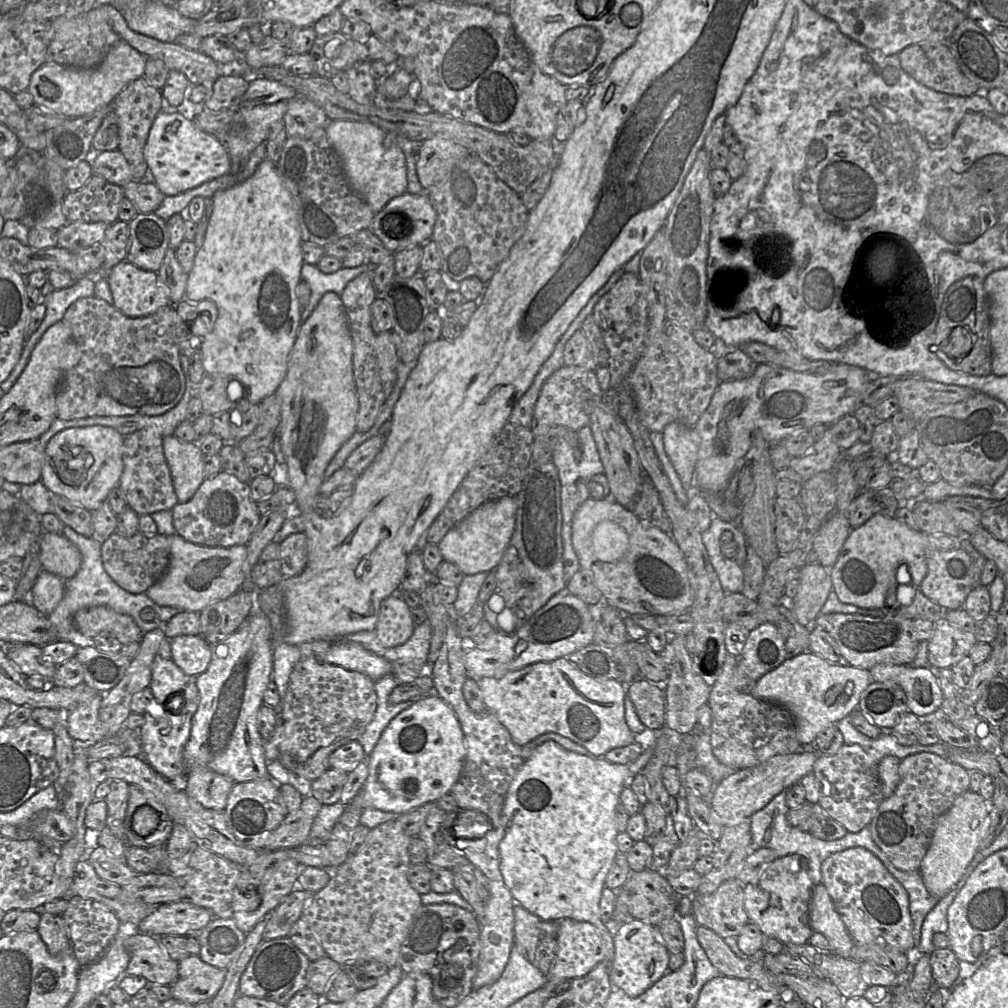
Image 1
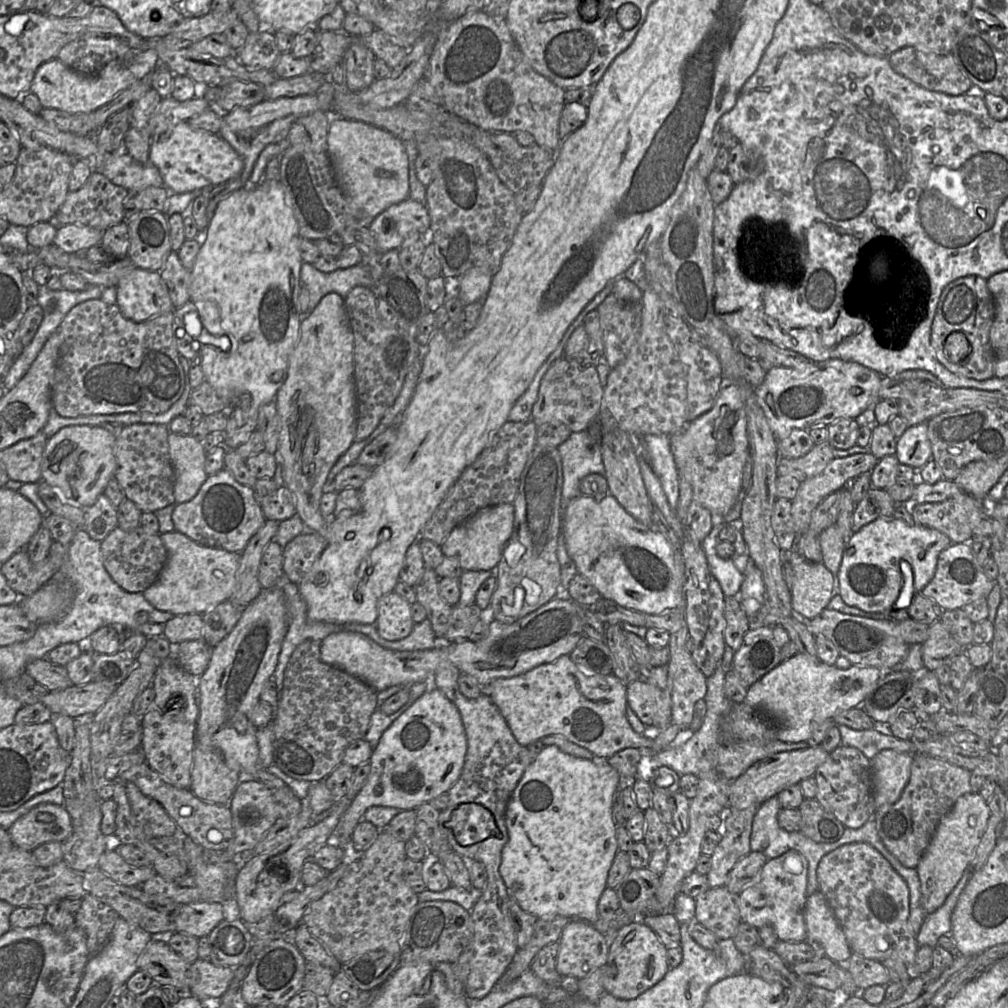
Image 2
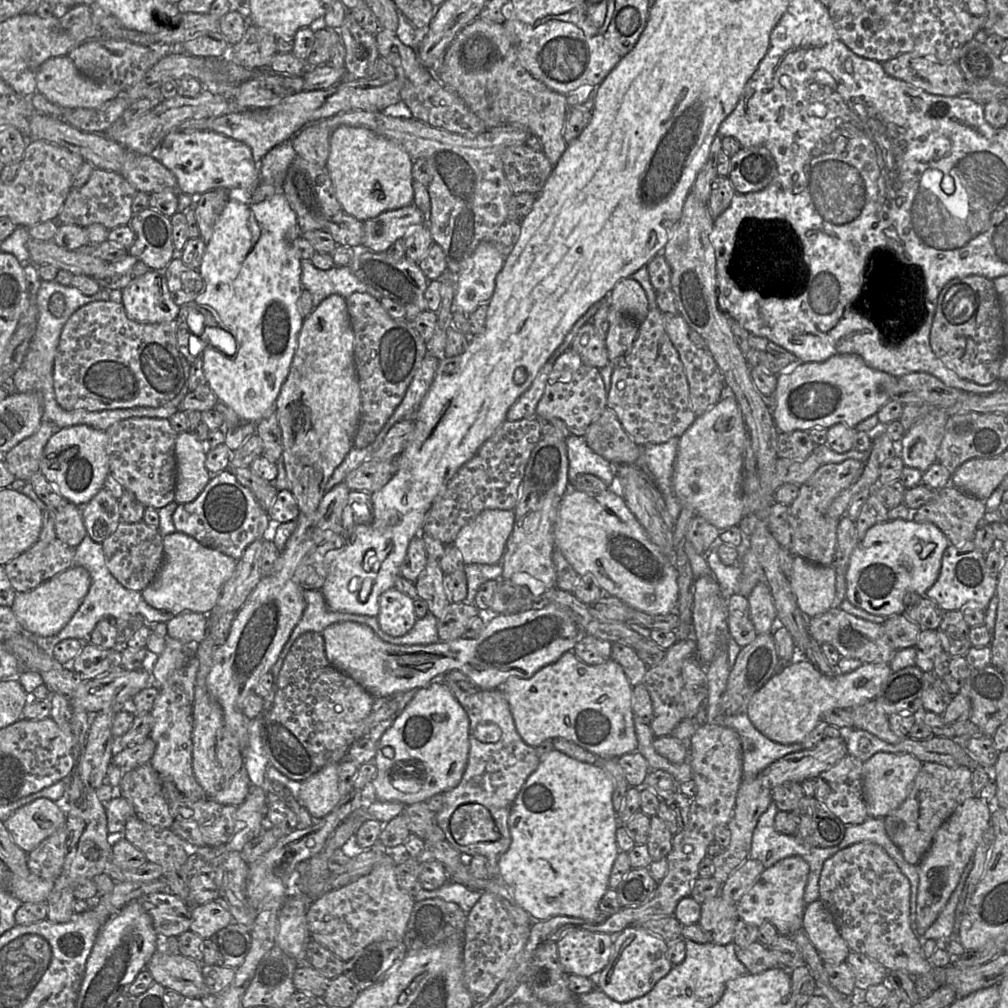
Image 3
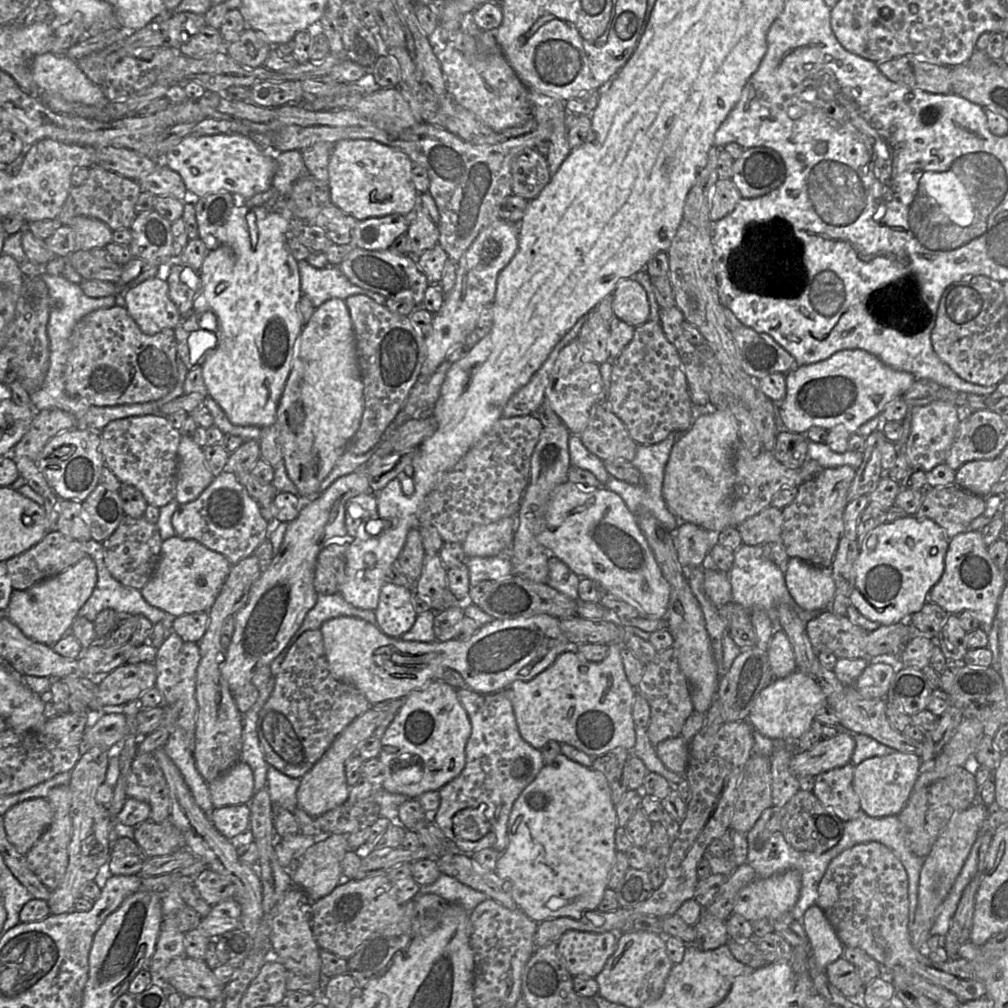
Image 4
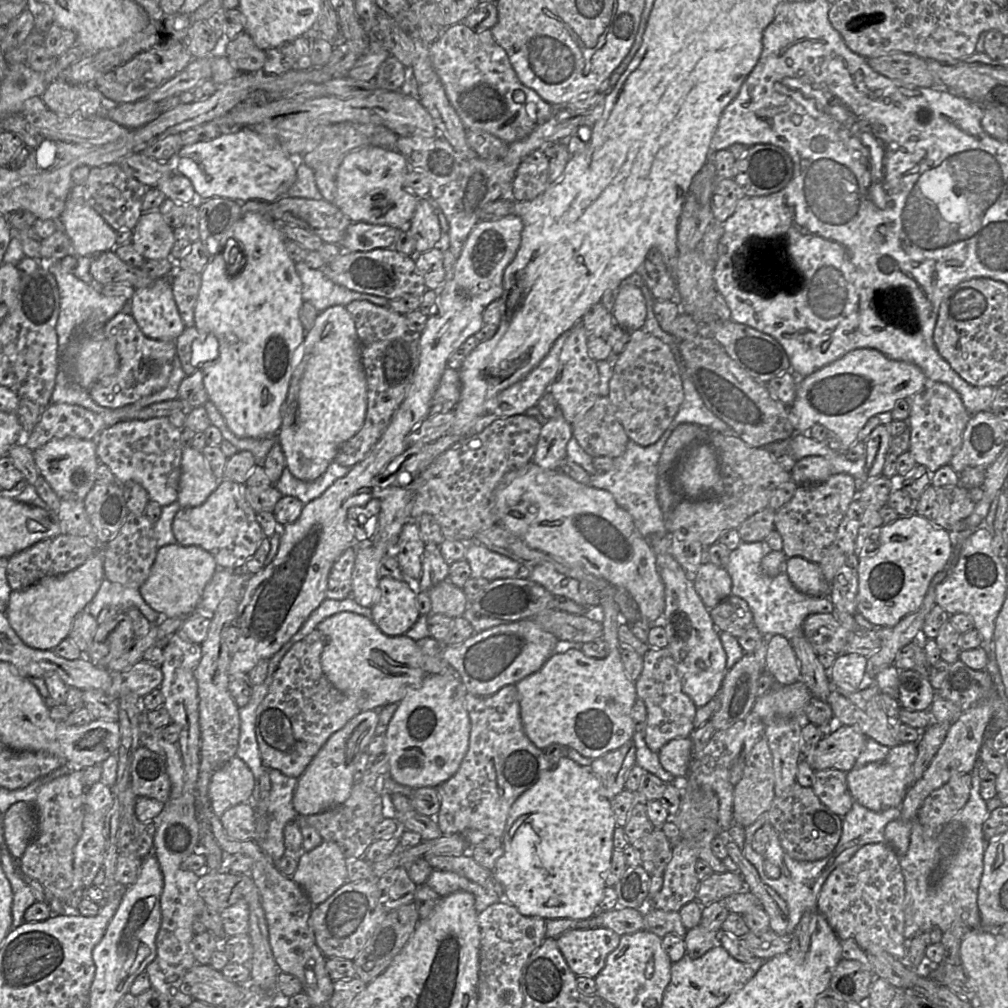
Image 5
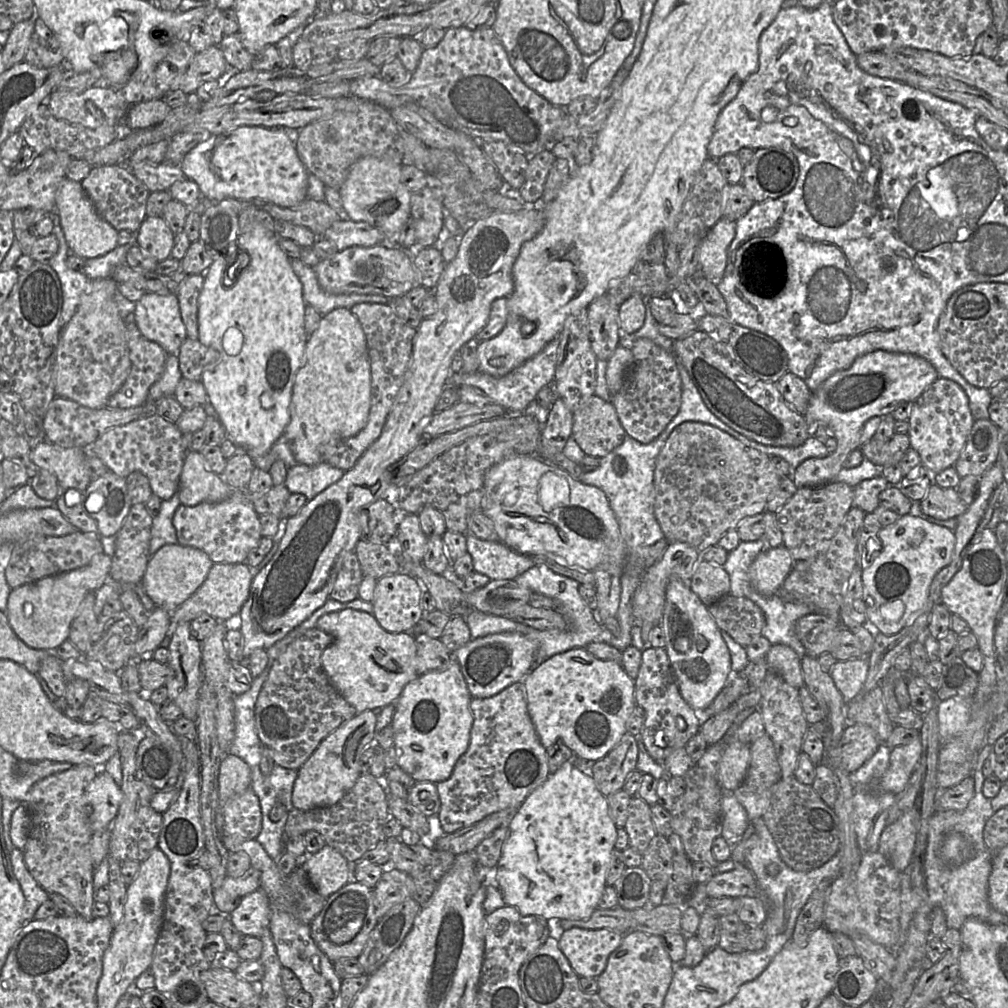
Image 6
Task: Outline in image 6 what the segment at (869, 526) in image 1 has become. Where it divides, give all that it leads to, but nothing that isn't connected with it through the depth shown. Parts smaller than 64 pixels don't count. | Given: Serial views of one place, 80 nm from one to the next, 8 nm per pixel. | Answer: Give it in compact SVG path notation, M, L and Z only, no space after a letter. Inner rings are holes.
M907 514L899 516L895 523L882 527L875 540L877 544L879 543L880 553L877 556L873 555L871 565L862 570L863 601L867 619L881 633L891 635L903 629L909 618L925 607L933 578L952 560L956 537L955 532L946 527L930 523L919 516ZM899 529L903 529L903 533L899 534Z

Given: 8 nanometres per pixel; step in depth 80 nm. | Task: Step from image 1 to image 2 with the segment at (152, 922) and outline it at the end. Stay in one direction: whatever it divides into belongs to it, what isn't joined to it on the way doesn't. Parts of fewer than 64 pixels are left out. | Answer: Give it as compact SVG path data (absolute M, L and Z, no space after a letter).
M201 901L182 904L176 916L175 933L184 933L196 938L207 937L225 917L226 911L222 903Z

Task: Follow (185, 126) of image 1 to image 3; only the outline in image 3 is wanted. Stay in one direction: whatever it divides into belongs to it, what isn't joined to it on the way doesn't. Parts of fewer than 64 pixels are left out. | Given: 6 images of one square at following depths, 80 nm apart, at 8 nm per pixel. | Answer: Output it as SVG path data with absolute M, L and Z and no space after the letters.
M172 131L164 137L155 156L177 179L178 193L198 196L214 189L240 188L252 193L261 182L259 164L253 160L251 148L245 143L214 131L179 132Z

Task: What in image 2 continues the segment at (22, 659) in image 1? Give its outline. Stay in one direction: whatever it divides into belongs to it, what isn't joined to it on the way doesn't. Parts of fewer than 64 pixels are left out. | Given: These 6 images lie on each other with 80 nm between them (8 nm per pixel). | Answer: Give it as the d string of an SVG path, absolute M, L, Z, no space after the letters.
M47 658L30 661L25 667L25 673L49 691L63 690L73 686L66 668L52 663Z

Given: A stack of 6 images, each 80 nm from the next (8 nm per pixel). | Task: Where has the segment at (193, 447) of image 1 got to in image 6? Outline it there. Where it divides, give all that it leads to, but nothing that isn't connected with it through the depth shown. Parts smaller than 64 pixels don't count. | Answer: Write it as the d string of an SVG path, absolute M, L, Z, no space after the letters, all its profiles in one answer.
M200 452L186 453L178 484L180 504L195 506L202 502L220 502L228 499L232 492L222 476L208 468Z

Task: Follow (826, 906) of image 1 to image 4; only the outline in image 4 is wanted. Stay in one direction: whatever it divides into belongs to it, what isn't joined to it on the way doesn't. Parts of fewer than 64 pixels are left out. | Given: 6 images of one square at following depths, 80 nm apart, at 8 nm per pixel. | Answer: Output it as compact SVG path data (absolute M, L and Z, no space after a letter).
M817 904L806 910L801 924L812 947L814 960L820 967L826 968L841 958L844 952L844 944Z

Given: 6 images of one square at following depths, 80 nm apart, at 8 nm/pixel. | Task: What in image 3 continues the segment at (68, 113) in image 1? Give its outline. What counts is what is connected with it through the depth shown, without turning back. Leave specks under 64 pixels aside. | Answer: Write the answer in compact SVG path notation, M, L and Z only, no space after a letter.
M68 56L52 57L40 65L36 75L36 90L53 104L85 109L100 107L122 92L115 85L97 82L83 75Z

